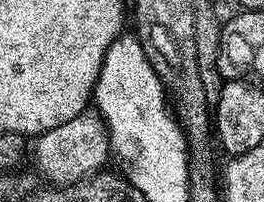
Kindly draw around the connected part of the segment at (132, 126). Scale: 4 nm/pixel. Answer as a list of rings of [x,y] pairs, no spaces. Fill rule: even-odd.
[[[128,32],[112,41],[100,69],[100,78],[96,81],[94,106],[100,109],[98,114],[106,127],[111,157],[124,166],[136,166],[140,182],[148,182],[150,186],[160,182],[168,172],[172,176],[170,168],[176,168],[174,176],[180,176],[178,168],[185,166],[184,150],[187,146],[181,137],[185,129],[181,123],[175,122],[168,108],[164,82],[152,67],[153,59],[145,43],[141,39],[140,42]]]

